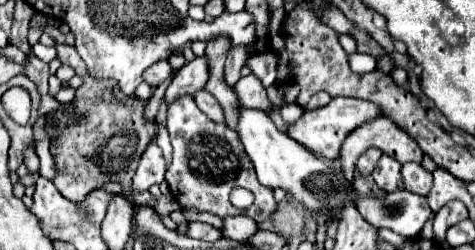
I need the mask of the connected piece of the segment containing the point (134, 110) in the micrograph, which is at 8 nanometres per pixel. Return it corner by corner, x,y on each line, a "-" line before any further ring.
56,44
56,50
62,64
70,64
82,78
83,85
76,90
74,96
75,115
79,120
74,121
73,116
58,110
48,114
59,126
66,126
64,132
53,134
49,148
56,162
56,176
52,178
54,186
68,200
84,200
86,194
100,188
102,184
118,182
122,184
122,194
128,200
154,208
156,198
150,192
132,192
132,176
136,172
138,160
156,134
156,122
144,118
144,108
148,102
122,94
118,84
112,84
112,80
96,82
94,78
88,78
86,66
74,46

